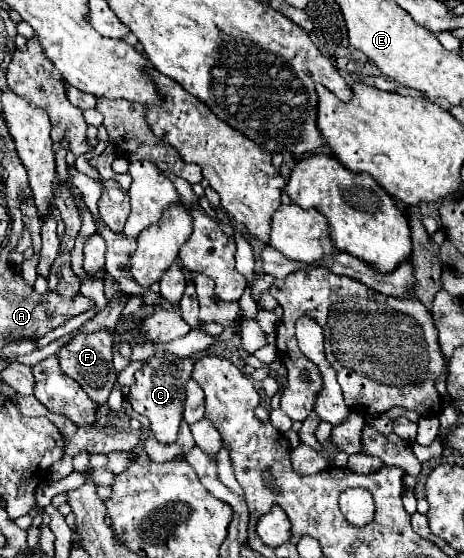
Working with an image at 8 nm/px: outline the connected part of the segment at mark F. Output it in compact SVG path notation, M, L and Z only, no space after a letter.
M100 329L100 331L94 331L94 333L78 331L70 339L70 343L66 343L64 347L60 347L56 351L56 357L60 361L62 371L68 377L72 377L74 381L78 381L80 387L98 405L102 405L102 403L108 401L108 395L114 389L114 385L116 385L116 371L114 371L114 365L112 365L112 335L114 333L108 331L108 329Z

